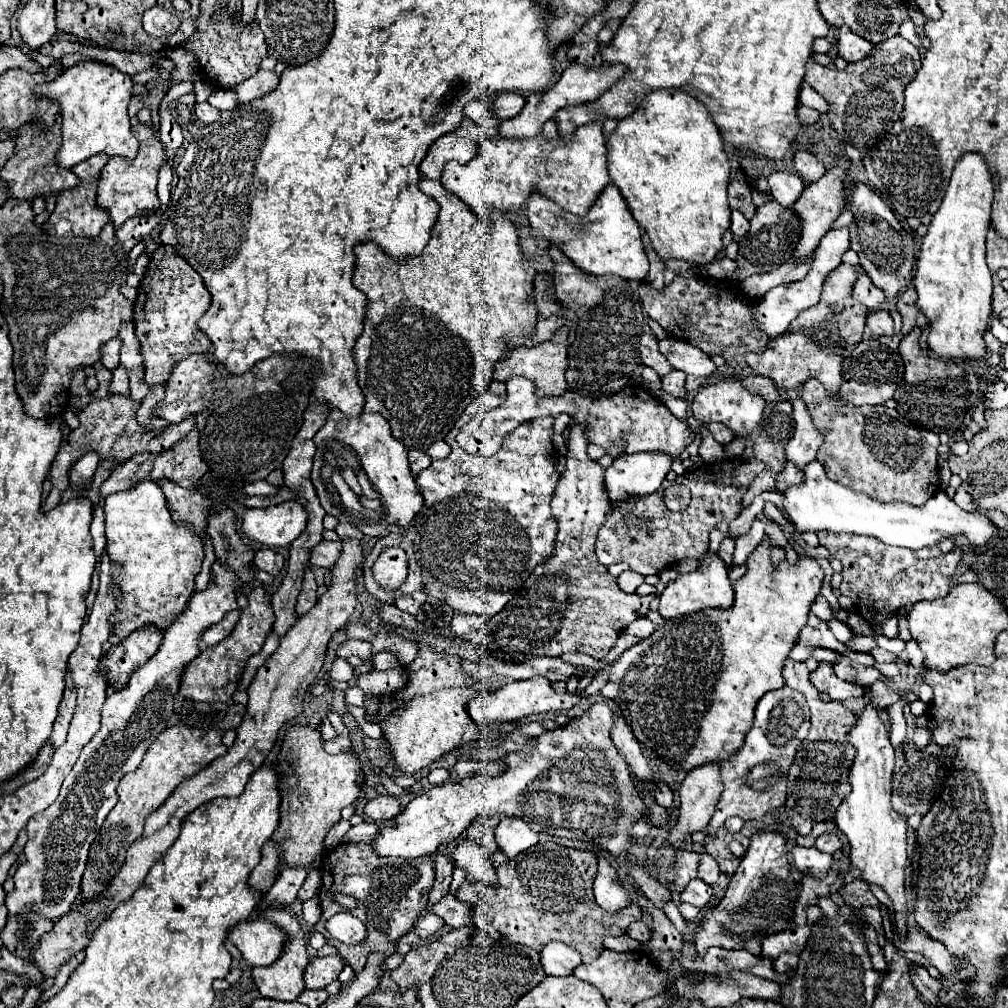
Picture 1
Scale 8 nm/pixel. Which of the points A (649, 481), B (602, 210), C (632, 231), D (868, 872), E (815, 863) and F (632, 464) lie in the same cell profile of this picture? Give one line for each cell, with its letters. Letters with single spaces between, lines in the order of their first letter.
A F
B C
D
E

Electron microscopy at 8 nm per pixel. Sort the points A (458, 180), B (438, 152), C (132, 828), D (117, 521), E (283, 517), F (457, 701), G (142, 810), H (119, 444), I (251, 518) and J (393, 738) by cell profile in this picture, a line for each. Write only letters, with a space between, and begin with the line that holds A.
A
B
C G
D
E I
F J
H

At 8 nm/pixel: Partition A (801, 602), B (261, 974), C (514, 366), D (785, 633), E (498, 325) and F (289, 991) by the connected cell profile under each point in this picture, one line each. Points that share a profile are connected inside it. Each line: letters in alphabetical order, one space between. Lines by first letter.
A D
B F
C
E

